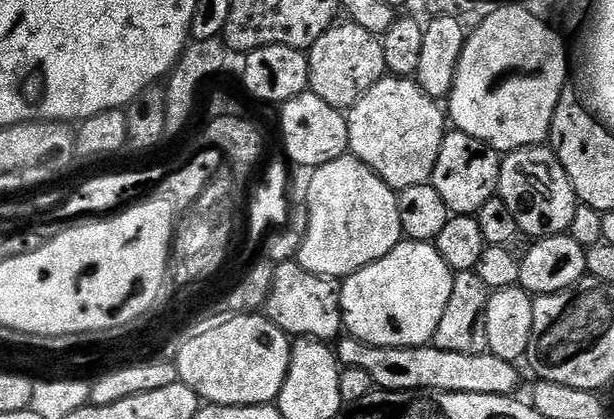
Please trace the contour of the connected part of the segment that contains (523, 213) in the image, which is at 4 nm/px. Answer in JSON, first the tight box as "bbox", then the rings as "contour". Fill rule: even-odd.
{"bbox":[497,145,577,240],"contour":[[[550,145],[526,146],[510,151],[499,163],[499,189],[497,197],[505,200],[509,212],[519,225],[520,235],[538,240],[566,234],[573,224],[573,212],[577,205],[575,189]]]}

